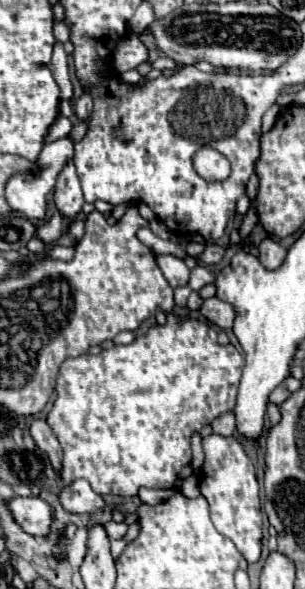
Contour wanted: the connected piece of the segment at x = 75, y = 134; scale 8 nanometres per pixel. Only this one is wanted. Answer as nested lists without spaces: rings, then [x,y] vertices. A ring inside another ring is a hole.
[[[71,118],[71,122],[73,122],[73,130],[71,130],[71,138],[75,140],[75,142],[79,142],[85,134],[87,134],[87,130],[89,130],[89,126],[83,122],[83,120],[79,120],[79,118]]]

